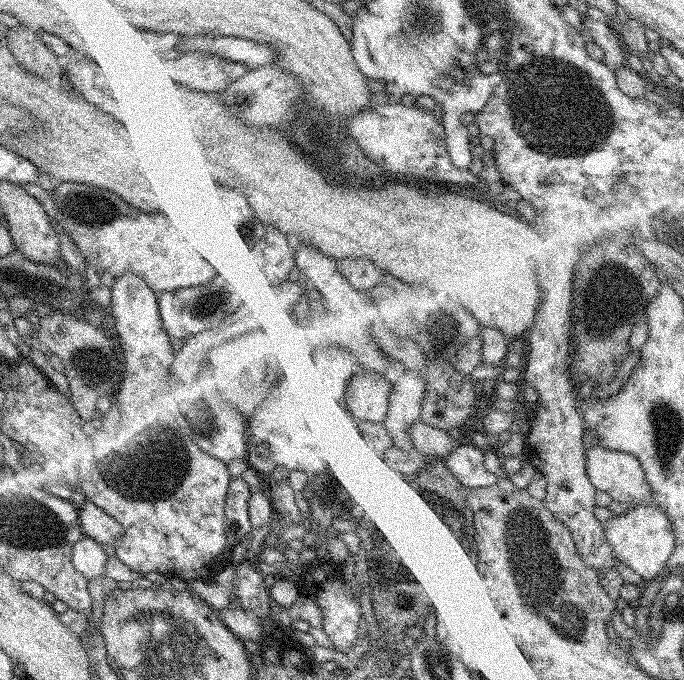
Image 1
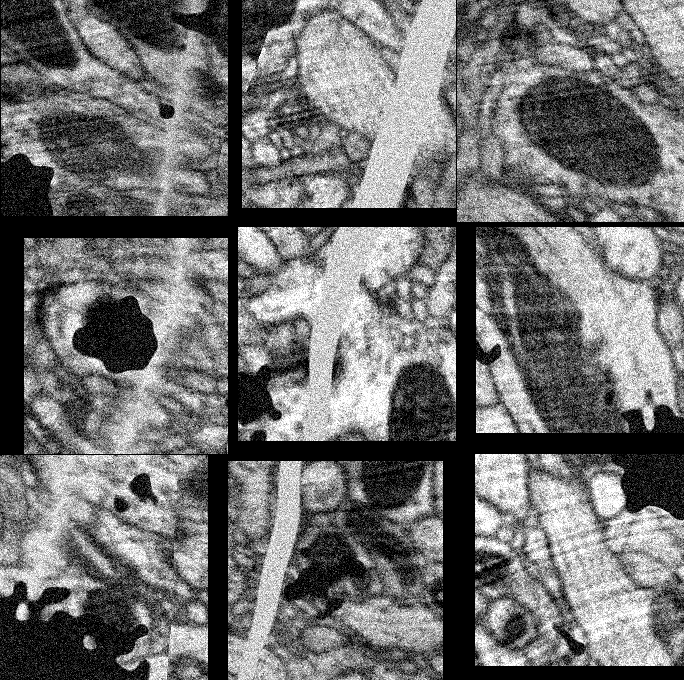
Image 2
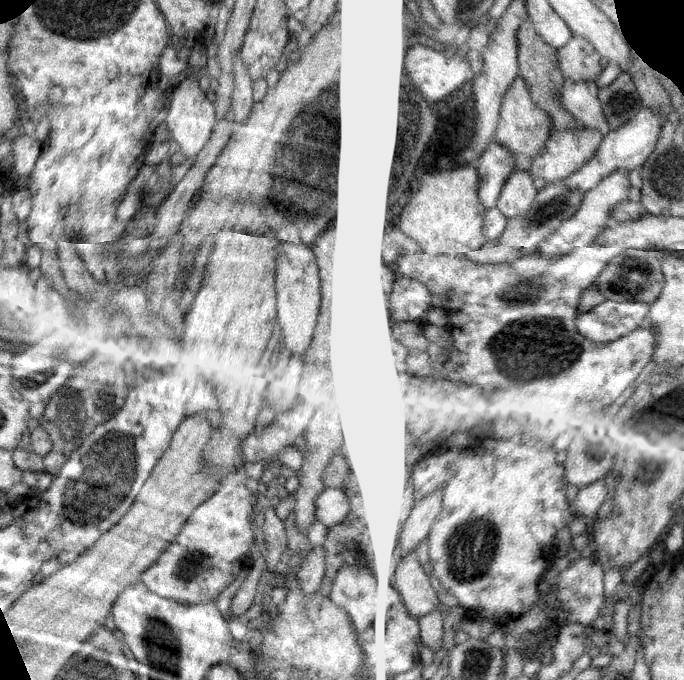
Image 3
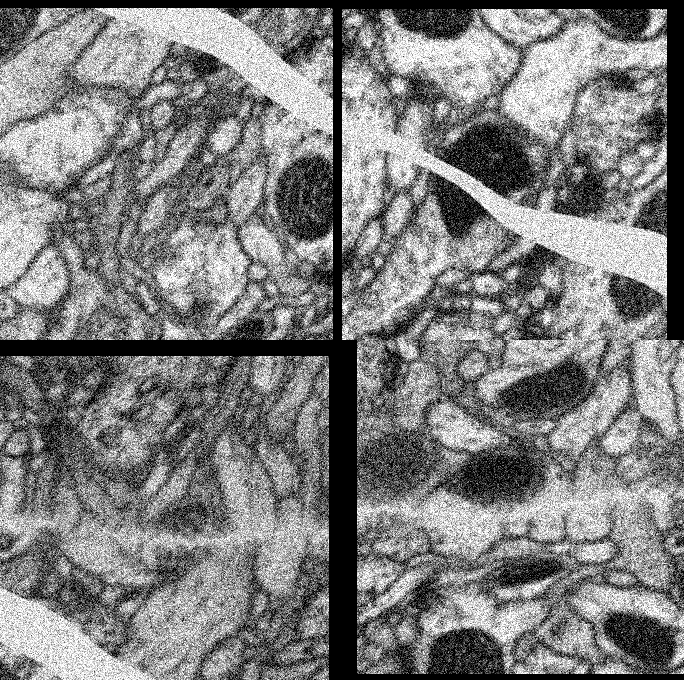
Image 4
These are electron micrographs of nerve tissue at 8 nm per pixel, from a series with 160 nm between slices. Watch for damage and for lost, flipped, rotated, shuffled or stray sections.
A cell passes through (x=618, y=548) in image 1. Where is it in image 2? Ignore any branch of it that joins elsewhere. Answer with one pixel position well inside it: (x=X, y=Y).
(x=110, y=46)

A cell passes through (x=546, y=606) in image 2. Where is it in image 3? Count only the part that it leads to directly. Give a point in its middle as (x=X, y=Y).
(x=523, y=233)

